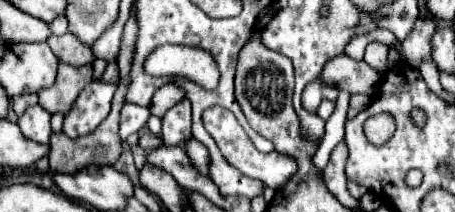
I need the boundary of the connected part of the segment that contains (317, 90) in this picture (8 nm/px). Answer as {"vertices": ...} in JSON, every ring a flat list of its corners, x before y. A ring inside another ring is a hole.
{"vertices":[[321,75,315,77,315,79,303,89,303,103,305,103,305,107,307,107,309,111,317,111,317,107,321,105,323,99,335,101,337,97,339,97,339,89,337,89,333,83,325,83,325,81,321,79]]}

